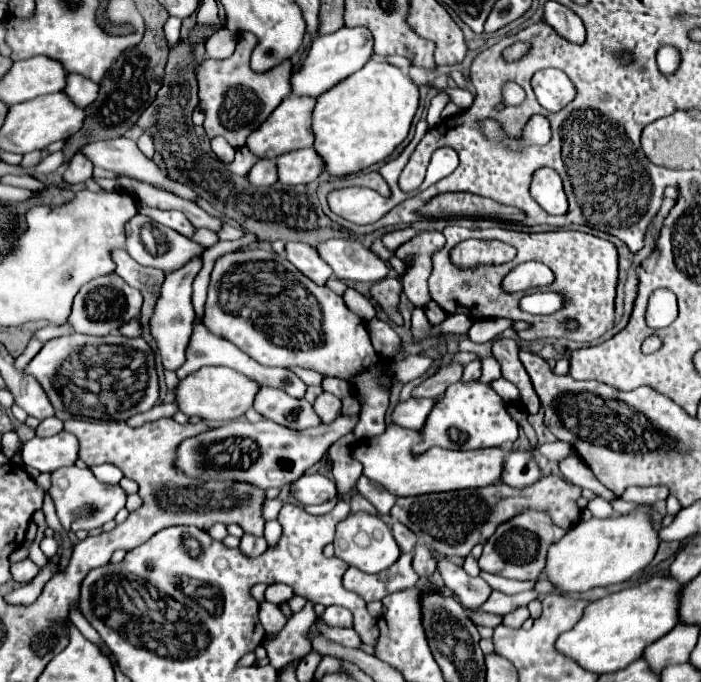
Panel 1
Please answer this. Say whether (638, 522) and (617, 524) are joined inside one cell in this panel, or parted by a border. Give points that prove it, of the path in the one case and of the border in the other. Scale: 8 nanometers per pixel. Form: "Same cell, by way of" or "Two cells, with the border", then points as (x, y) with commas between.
Same cell, by way of (628, 524)

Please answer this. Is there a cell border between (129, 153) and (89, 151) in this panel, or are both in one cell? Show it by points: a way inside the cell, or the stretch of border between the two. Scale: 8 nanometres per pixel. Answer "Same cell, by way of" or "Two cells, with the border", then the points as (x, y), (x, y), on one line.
Same cell, by way of (109, 152)

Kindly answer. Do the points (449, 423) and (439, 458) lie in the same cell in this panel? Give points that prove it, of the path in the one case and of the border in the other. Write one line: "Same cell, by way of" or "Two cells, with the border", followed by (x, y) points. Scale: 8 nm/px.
Two cells, with the border (420, 432), (421, 437), (411, 450), (415, 456), (421, 456), (422, 453), (429, 451), (431, 448), (469, 451), (512, 444)

